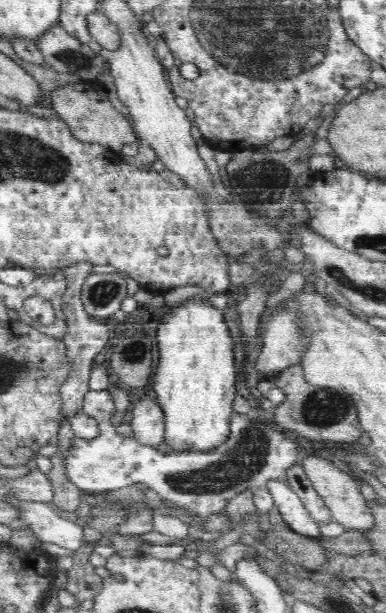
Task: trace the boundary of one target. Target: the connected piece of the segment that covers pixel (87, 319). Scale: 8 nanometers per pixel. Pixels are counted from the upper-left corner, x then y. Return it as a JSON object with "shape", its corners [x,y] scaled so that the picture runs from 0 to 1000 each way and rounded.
{"shape":[[[212,426],[161,439],[171,457],[176,457],[176,471],[171,471],[166,485],[161,485],[161,507],[174,527],[171,546],[163,550],[163,555],[171,561],[176,587],[181,587],[176,618],[155,631],[155,644],[161,646],[161,687],[166,687],[166,680],[181,684],[197,672],[210,670],[220,649],[218,644],[233,638],[233,633],[228,633],[228,618],[233,615],[238,587],[275,566],[280,550],[303,540],[275,522],[241,519],[236,514],[228,514],[210,493],[212,465],[228,452],[228,447],[236,445],[241,434],[233,427]]]}

